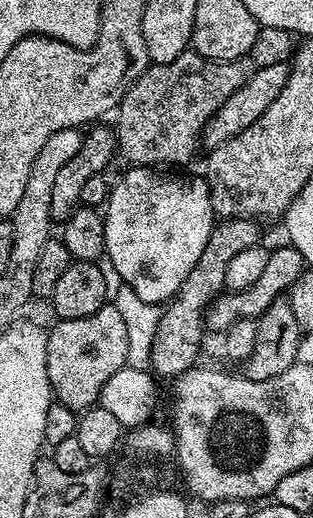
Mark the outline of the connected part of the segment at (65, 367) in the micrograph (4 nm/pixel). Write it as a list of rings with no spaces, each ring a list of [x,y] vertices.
[[[104,304],[97,314],[89,314],[89,318],[56,319],[55,325],[47,332],[47,373],[51,395],[76,414],[96,407],[105,382],[109,382],[117,370],[128,367],[127,320],[122,310],[114,308],[113,304]]]

